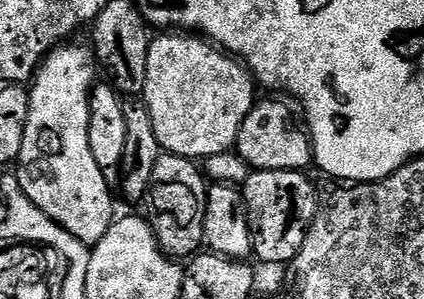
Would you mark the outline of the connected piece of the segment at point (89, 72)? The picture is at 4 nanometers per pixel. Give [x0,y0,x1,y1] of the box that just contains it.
[16,43,116,247]

